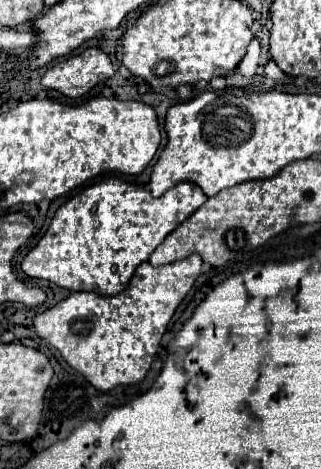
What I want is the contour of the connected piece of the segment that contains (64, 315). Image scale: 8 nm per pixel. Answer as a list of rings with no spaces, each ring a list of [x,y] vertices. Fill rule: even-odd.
[[[197,254],[167,266],[143,262],[121,294],[99,296],[93,292],[73,292],[69,298],[35,316],[35,332],[55,346],[65,362],[97,390],[107,392],[121,384],[137,384],[151,368],[169,320],[199,274],[201,256]]]

